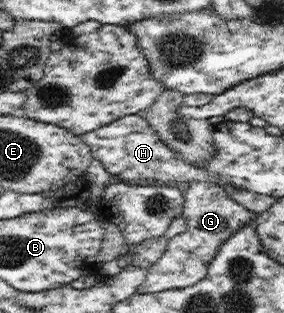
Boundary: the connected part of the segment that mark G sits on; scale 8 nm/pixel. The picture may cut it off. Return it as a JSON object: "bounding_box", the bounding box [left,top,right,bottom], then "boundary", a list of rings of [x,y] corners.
{"bounding_box":[138,180,257,294],"boundary":[[[193,180],[183,186],[183,191],[185,205],[182,217],[185,219],[187,229],[184,233],[176,235],[168,241],[164,254],[148,269],[145,281],[138,286],[138,294],[194,286],[194,284],[200,282],[206,276],[208,265],[212,262],[218,249],[226,240],[249,222],[254,222],[257,217],[257,213],[248,210],[245,206],[238,204],[233,198],[230,198],[220,184],[214,182],[196,182]]]}

